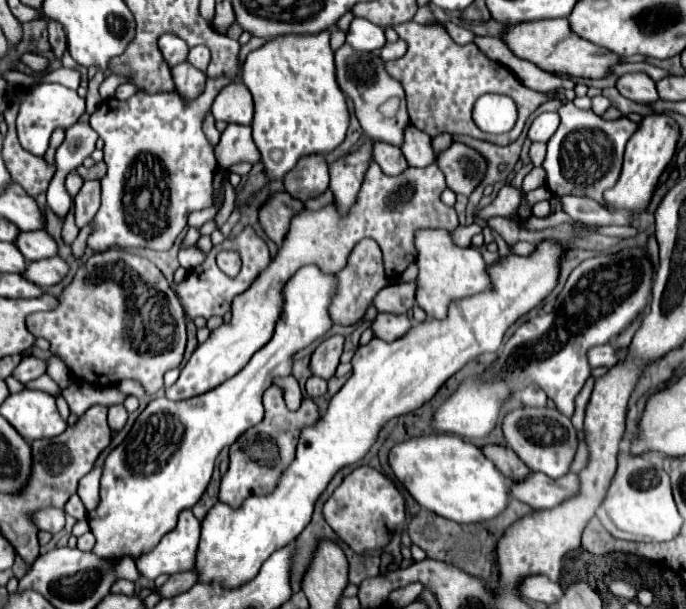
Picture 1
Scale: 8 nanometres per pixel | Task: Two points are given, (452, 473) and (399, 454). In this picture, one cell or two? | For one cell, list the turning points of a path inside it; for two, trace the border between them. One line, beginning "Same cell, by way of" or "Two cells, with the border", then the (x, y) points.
Same cell, by way of (420, 462)

